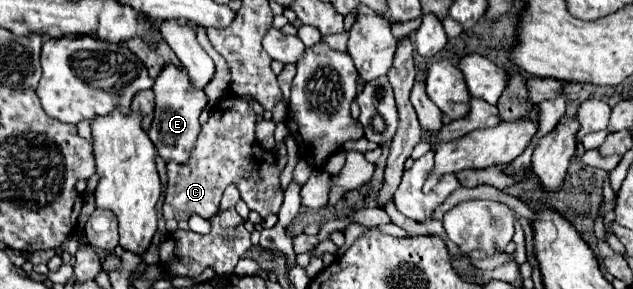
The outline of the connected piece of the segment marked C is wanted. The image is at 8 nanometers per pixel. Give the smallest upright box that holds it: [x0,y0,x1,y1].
[162,94,284,220]

